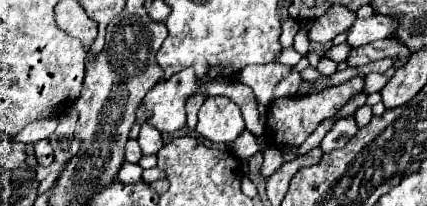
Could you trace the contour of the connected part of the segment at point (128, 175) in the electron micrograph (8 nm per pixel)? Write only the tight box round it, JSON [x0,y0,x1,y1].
[116,163,142,183]

